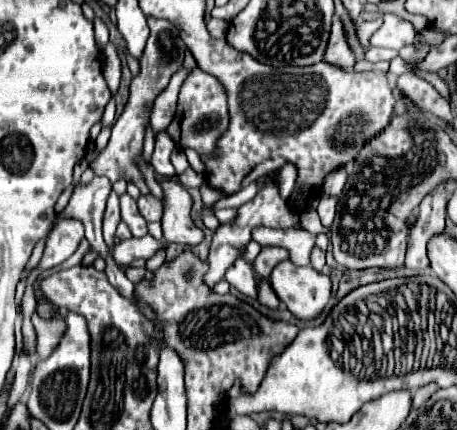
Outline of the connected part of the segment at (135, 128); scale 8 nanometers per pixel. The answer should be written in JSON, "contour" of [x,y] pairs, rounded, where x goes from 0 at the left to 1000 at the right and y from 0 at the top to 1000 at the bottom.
{"contour":[[[326,40],[322,44],[326,53],[326,67],[330,67],[330,81],[322,91],[322,105],[317,105],[317,119],[313,119],[313,133],[309,133],[309,170],[304,179],[291,184],[287,193],[287,216],[282,216],[282,235],[274,244],[274,258],[265,263],[265,272],[256,277],[256,286],[247,291],[247,309],[243,309],[243,323],[234,333],[234,342],[221,351],[221,360],[199,379],[208,407],[225,407],[243,421],[256,421],[256,412],[265,402],[278,407],[278,416],[291,416],[295,430],[304,435],[309,449],[326,449],[317,421],[313,421],[313,407],[304,398],[304,388],[295,384],[295,365],[313,351],[313,314],[317,314],[317,286],[330,267],[330,249],[335,249],[335,235],[339,235],[339,221],[348,221],[374,174],[396,160],[400,151],[400,128],[405,128],[405,100],[396,95],[396,86],[387,81],[387,67],[361,49],[361,44],[339,44],[339,40]]]}

